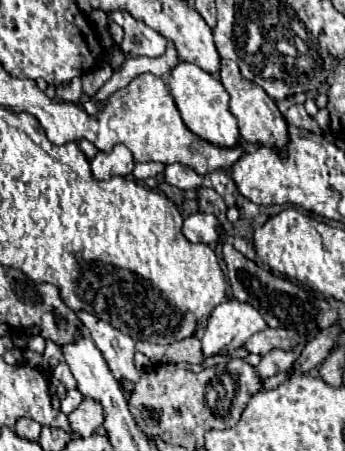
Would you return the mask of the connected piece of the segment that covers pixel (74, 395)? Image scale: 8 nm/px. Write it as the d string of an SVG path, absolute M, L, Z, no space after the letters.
M68 390L66 398L60 402L60 410L62 410L64 414L70 414L80 402L82 402L82 394L80 394L78 390Z

